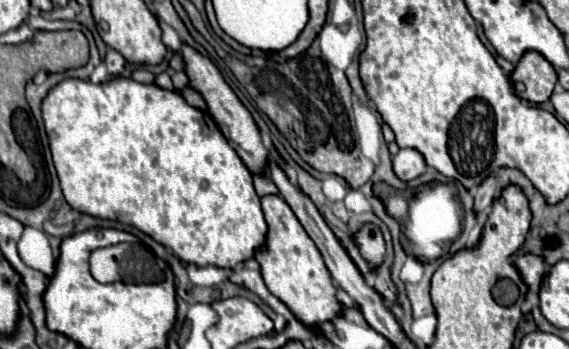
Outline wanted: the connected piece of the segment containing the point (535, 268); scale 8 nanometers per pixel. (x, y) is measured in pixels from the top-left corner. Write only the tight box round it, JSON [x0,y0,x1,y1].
[513,254,547,294]

